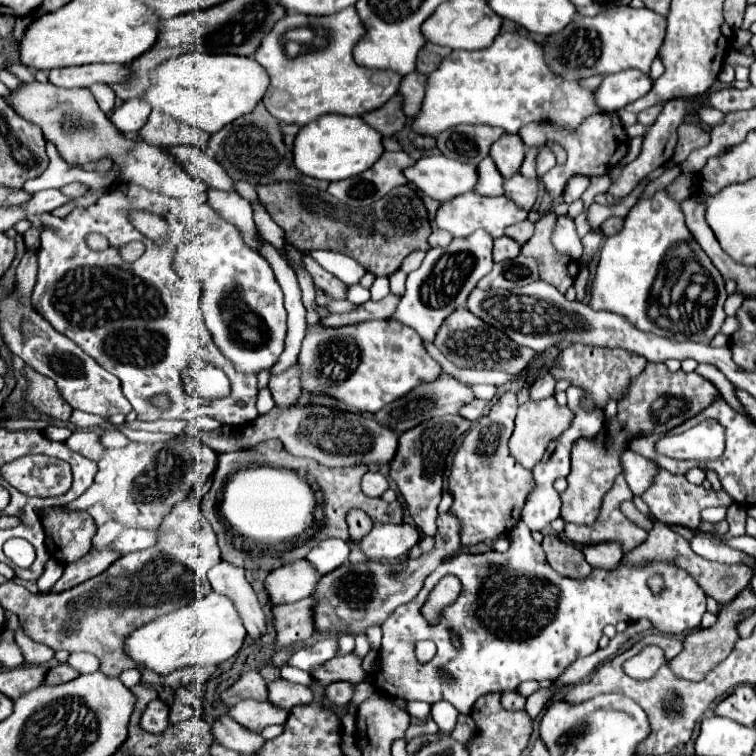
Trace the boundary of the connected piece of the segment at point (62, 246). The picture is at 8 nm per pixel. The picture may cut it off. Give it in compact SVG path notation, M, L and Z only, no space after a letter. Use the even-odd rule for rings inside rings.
M118 182L96 204L78 208L64 220L54 218L52 214L32 216L28 220L34 226L46 224L38 250L38 282L32 294L36 310L60 334L66 334L70 340L74 340L102 368L118 376L124 396L138 412L138 420L182 418L192 422L198 416L212 416L220 424L236 426L252 422L258 416L256 374L236 372L232 362L228 362L218 346L214 346L212 334L204 326L200 310L200 282L196 282L196 278L180 278L172 266L176 246L180 244L182 232L186 228L176 198L146 190L136 184ZM132 208L166 216L170 222L166 246L154 246L130 224L126 212ZM92 232L106 236L110 246L102 252L88 248L86 236ZM130 242L142 242L146 246L144 254L134 262L126 262L120 256L120 248ZM192 282L194 298L190 292ZM194 358L212 362L228 374L232 382L232 394L228 398L206 402L198 396L188 396L182 390L180 370L186 368ZM162 392L168 394L168 408L156 408L150 402L154 394Z

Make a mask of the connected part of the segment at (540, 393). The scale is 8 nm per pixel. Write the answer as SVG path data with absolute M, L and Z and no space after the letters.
M544 372L544 376L538 378L530 386L530 398L532 400L542 400L542 398L554 396L554 386L556 386L556 378L550 372Z

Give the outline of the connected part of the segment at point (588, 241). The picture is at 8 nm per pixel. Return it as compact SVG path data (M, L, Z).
M588 232L588 234L582 238L582 246L584 246L584 250L582 250L582 260L584 260L584 266L588 268L590 262L592 262L592 258L596 256L596 252L598 252L600 246L602 246L602 234L598 232Z

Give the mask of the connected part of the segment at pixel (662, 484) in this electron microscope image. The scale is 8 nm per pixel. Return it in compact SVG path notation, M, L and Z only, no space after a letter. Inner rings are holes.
M660 470L660 474L656 476L656 482L650 486L650 490L644 492L642 500L650 506L652 514L664 522L664 524L682 524L682 526L688 526L688 528L698 528L702 518L700 518L700 512L708 506L732 506L732 498L728 498L726 490L718 490L714 492L712 488L710 490L704 490L704 486L696 486L696 484L690 484L684 476L674 476L670 474L668 470Z

